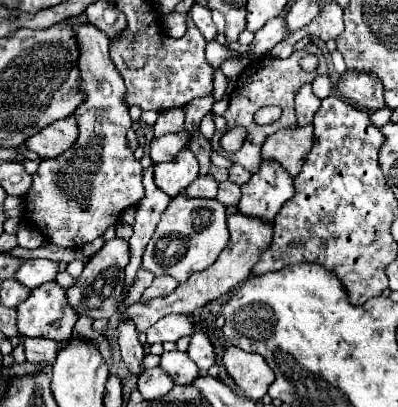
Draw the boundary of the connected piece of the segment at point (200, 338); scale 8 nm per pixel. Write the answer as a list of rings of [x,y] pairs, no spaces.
[[[201,329],[195,331],[195,335],[191,337],[187,355],[197,363],[197,367],[201,371],[207,371],[215,363],[215,345],[211,343],[211,339],[205,331],[201,331]]]

